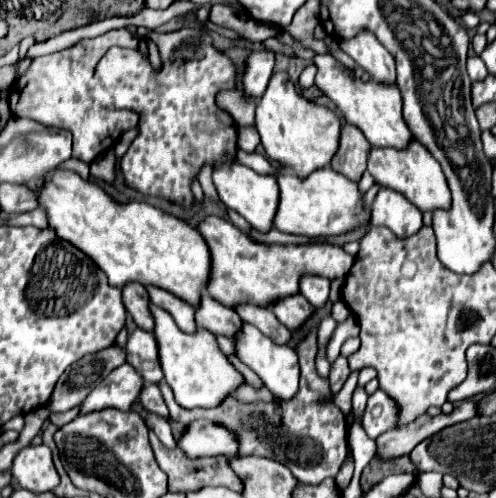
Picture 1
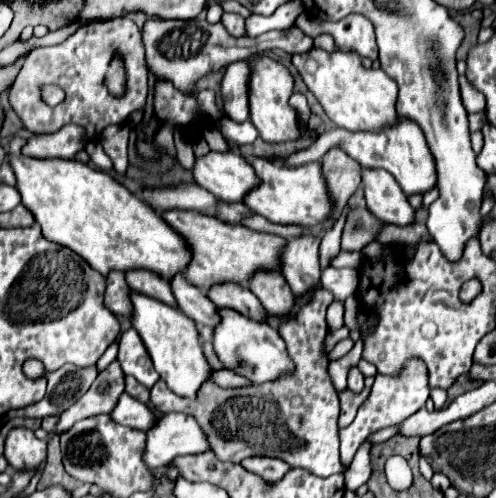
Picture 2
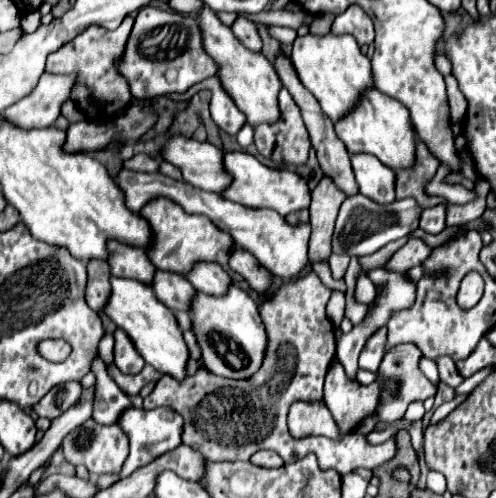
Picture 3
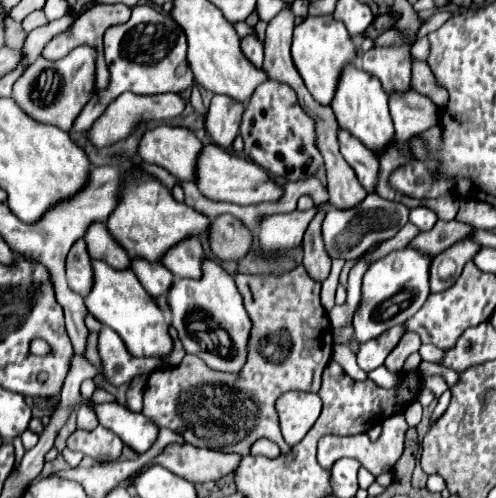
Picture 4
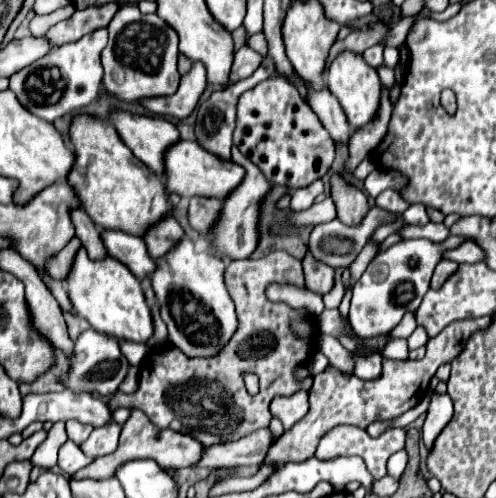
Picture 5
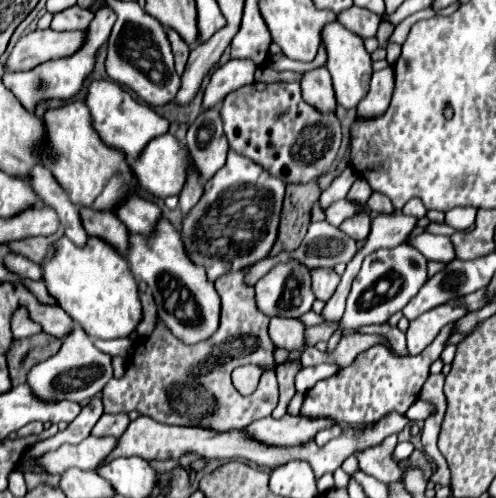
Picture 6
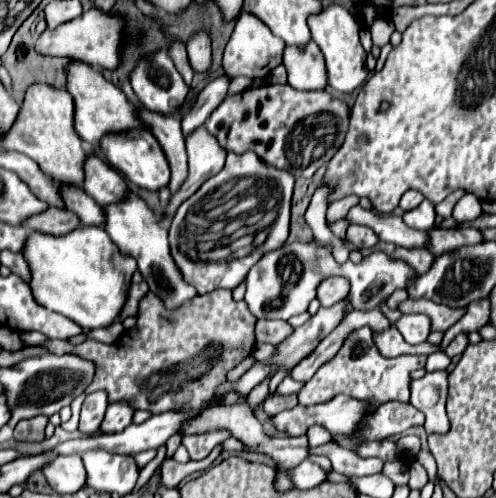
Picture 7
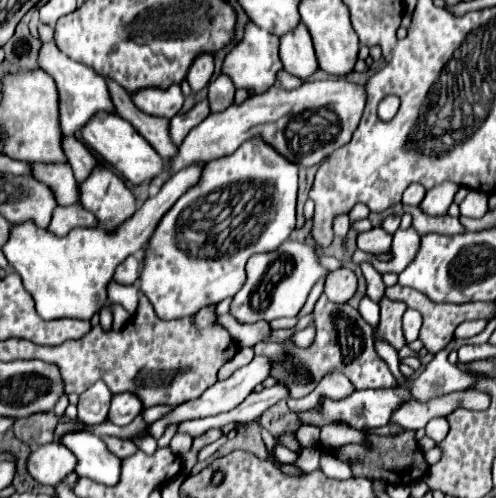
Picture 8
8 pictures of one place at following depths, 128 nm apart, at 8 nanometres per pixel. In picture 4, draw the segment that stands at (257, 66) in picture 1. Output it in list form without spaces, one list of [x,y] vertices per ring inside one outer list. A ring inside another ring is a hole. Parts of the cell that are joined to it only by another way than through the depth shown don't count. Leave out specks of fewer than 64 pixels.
[[[214,96],[208,114],[210,118],[206,118],[206,132],[218,146],[228,148],[238,136],[244,106],[234,104],[234,100],[228,100],[226,96]]]

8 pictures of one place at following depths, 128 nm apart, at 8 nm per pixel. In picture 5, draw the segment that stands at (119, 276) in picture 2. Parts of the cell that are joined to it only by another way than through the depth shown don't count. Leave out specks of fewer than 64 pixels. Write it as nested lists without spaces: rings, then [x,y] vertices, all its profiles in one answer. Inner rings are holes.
[[[72,238],[70,244],[66,244],[66,246],[62,248],[62,252],[58,252],[58,254],[48,262],[48,272],[50,272],[50,276],[52,276],[54,280],[66,284],[66,278],[68,278],[68,274],[70,274],[70,270],[72,270],[74,258],[76,258],[76,254],[78,254],[80,248],[82,248],[80,240],[78,240],[78,238]]]

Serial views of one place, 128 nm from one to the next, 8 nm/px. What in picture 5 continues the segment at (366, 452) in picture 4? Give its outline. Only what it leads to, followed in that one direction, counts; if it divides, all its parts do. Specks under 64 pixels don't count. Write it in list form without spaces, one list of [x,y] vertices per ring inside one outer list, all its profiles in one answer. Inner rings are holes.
[[[336,426],[334,430],[326,432],[320,438],[320,444],[318,444],[318,450],[316,450],[316,458],[332,460],[332,458],[338,458],[338,456],[360,456],[366,462],[366,468],[372,474],[372,478],[378,480],[378,478],[386,476],[388,458],[394,452],[404,450],[404,440],[406,440],[406,428],[388,428],[382,436],[372,438],[364,430],[358,430],[358,428],[352,428],[352,426]]]

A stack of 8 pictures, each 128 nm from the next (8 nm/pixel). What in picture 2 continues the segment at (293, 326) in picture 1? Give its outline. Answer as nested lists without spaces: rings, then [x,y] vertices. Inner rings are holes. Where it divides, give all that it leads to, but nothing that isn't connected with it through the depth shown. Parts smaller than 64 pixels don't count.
[[[258,272],[252,278],[250,290],[258,296],[258,300],[264,304],[264,308],[270,314],[280,318],[286,318],[296,304],[296,296],[288,288],[288,282],[284,280],[284,276],[276,272],[268,272],[268,274]]]

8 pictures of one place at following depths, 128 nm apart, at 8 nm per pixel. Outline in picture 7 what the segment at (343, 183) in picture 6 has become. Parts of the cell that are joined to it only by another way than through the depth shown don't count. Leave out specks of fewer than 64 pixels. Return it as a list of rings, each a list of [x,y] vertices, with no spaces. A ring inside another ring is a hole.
[[[322,182],[318,192],[312,196],[312,202],[306,210],[306,222],[310,224],[314,236],[320,240],[320,242],[326,242],[330,236],[334,236],[328,226],[326,226],[326,210],[328,210],[328,198],[332,194],[332,188],[330,184]]]

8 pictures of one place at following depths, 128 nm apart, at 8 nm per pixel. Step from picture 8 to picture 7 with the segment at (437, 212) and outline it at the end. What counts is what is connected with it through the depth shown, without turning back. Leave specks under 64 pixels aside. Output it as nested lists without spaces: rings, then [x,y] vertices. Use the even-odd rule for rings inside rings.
[[[424,200],[418,208],[414,208],[412,212],[406,212],[402,216],[404,224],[410,228],[416,228],[416,230],[430,230],[434,226],[434,218],[436,218],[434,206],[428,200]]]

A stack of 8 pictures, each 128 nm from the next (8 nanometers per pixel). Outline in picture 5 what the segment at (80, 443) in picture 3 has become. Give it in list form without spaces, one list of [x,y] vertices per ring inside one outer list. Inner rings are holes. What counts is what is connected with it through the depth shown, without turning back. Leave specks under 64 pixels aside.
[[[112,422],[104,428],[94,428],[90,438],[80,446],[82,452],[90,458],[98,458],[98,456],[106,456],[110,452],[114,452],[118,448],[118,436],[120,436],[122,426]]]

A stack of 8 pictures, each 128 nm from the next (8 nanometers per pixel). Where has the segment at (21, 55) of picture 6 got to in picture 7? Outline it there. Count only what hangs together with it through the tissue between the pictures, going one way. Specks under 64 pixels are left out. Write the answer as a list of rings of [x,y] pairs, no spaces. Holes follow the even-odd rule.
[[[92,8],[84,12],[80,18],[62,24],[60,28],[46,28],[36,38],[36,52],[40,56],[68,56],[90,66],[100,66],[114,70],[118,66],[118,46],[122,42],[122,22],[116,16],[104,16],[100,10]]]

